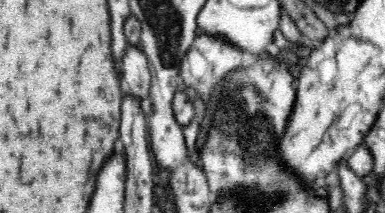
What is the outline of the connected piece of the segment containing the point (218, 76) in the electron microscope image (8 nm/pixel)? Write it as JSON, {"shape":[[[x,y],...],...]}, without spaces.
{"shape":[[[199,33],[180,61],[180,83],[182,87],[194,87],[198,96],[206,105],[214,88],[220,85],[227,73],[238,68],[247,68],[254,60],[255,56],[252,53],[236,48],[232,42],[228,42],[220,36]]]}

